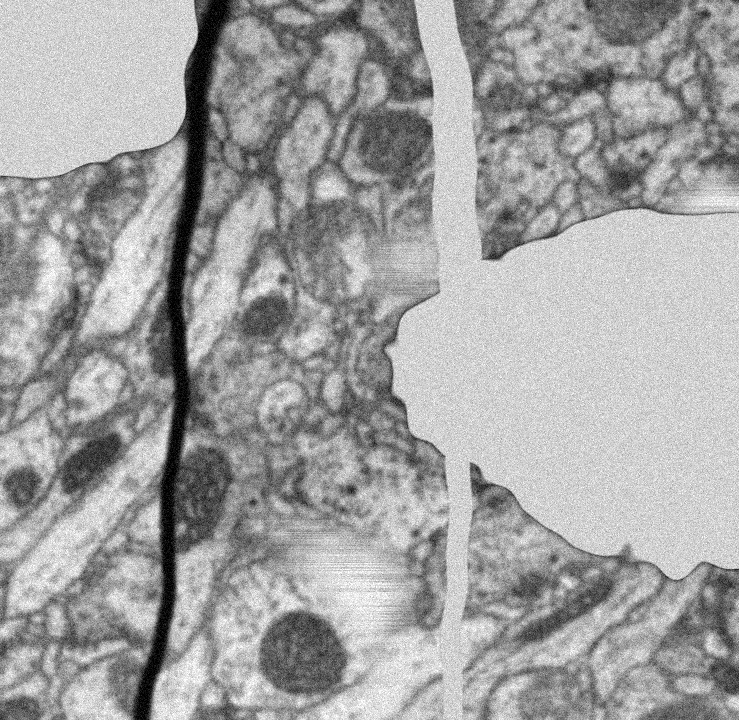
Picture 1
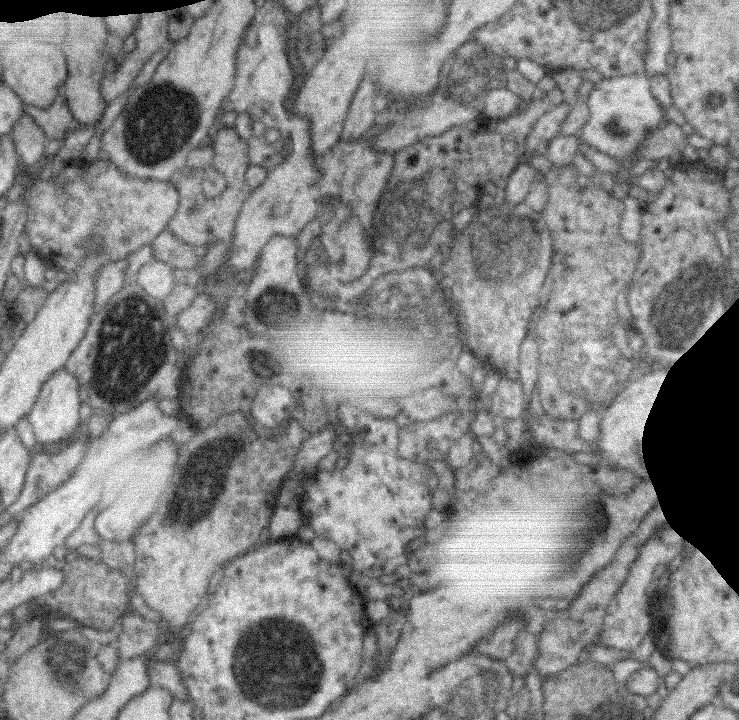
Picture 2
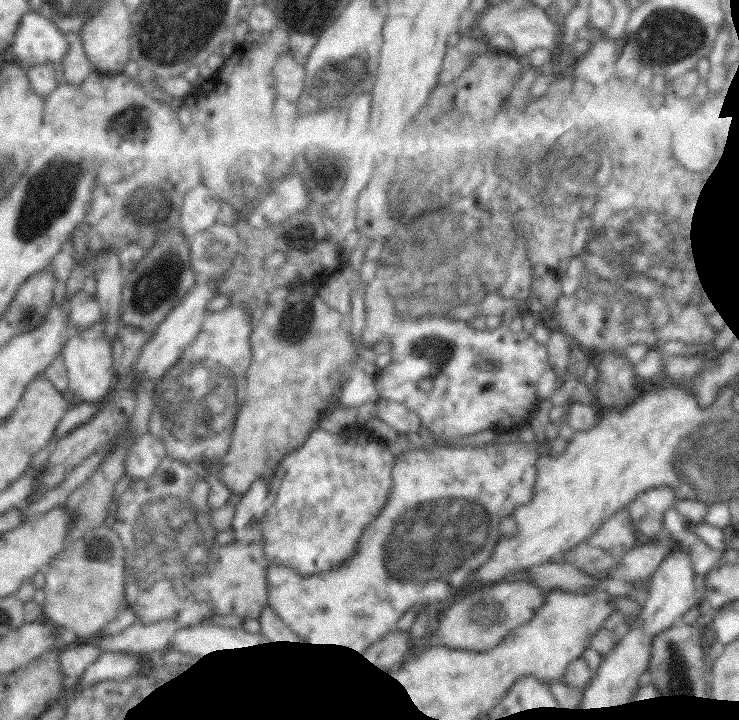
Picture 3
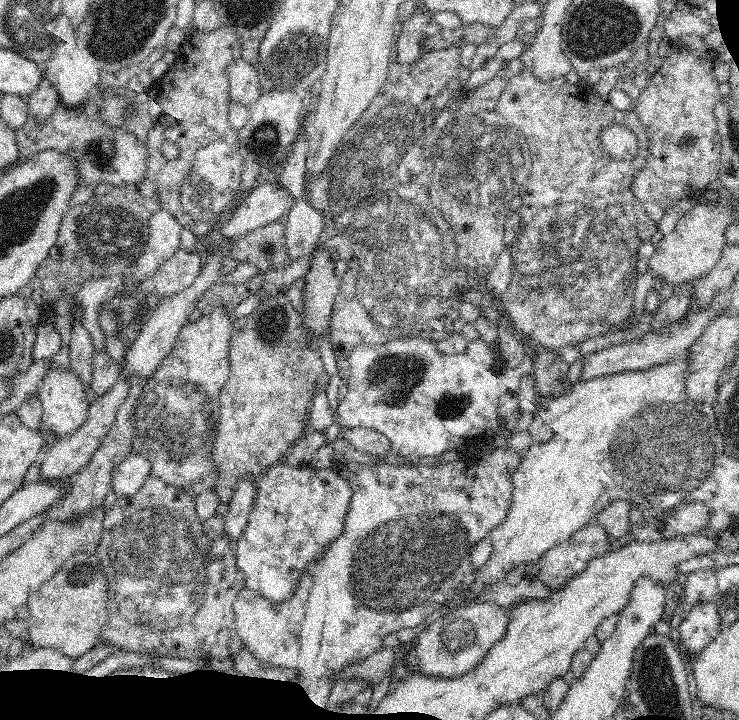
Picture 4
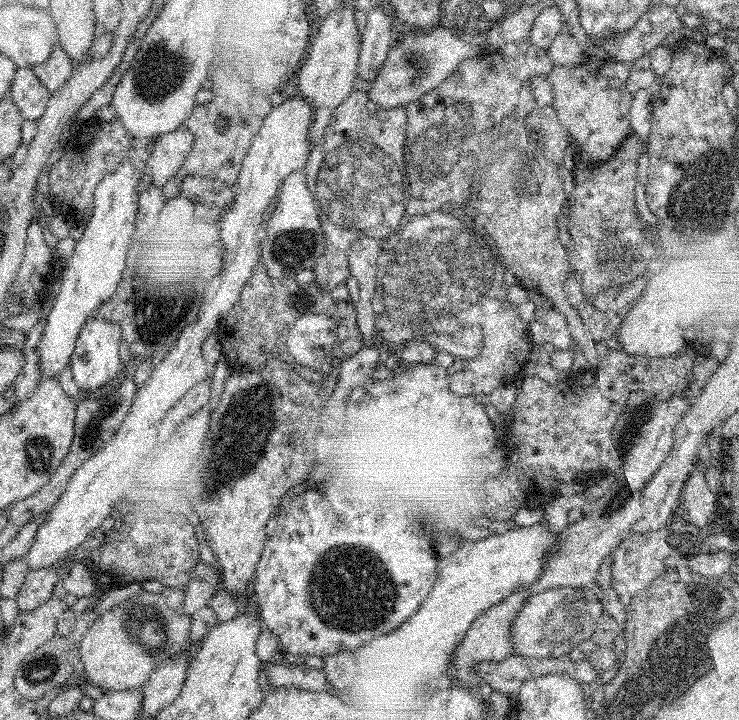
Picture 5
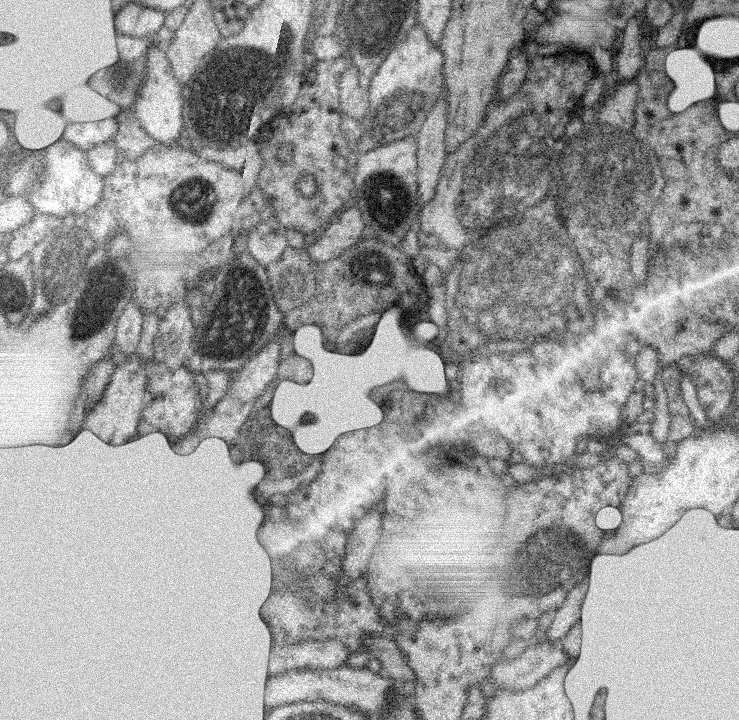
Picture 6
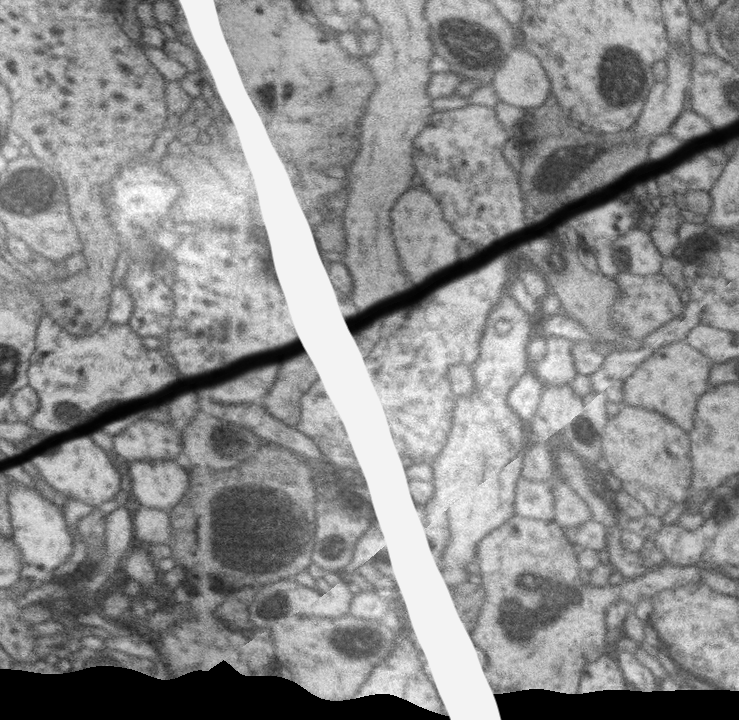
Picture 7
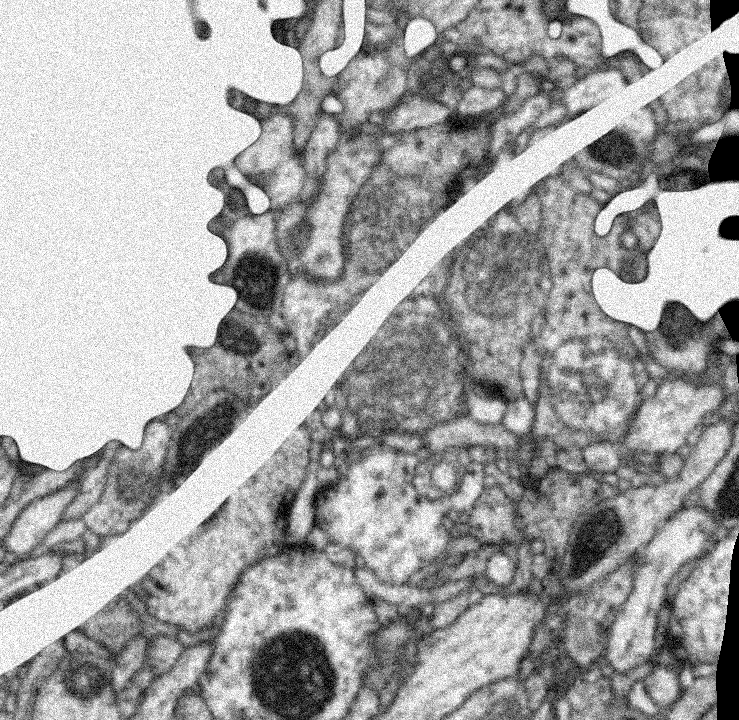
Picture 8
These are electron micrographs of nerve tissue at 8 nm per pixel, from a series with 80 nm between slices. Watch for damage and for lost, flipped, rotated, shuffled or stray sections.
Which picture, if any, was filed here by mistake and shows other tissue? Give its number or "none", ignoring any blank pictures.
7

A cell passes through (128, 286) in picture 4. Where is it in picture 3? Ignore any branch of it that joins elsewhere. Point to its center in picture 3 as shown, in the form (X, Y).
(200, 210)

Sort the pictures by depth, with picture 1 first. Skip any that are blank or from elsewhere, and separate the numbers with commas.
1, 5, 2, 8, 6, 3, 4

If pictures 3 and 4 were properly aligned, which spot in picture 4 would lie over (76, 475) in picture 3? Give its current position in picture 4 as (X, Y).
(56, 500)

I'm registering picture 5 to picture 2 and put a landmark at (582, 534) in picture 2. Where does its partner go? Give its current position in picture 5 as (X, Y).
(636, 425)

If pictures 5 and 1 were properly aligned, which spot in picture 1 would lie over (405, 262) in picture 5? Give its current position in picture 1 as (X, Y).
(378, 335)

